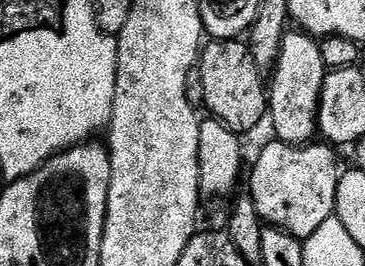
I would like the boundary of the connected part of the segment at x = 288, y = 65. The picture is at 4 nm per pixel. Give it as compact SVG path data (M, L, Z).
M295 29L283 38L279 59L269 79L269 124L278 142L307 145L314 140L311 138L319 130L319 102L327 72L319 43L312 36Z

